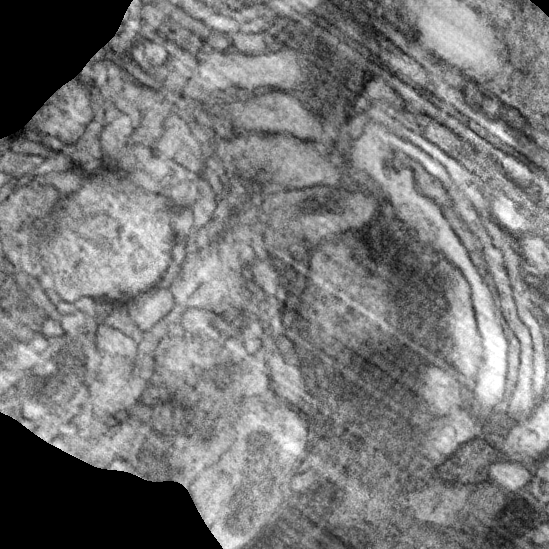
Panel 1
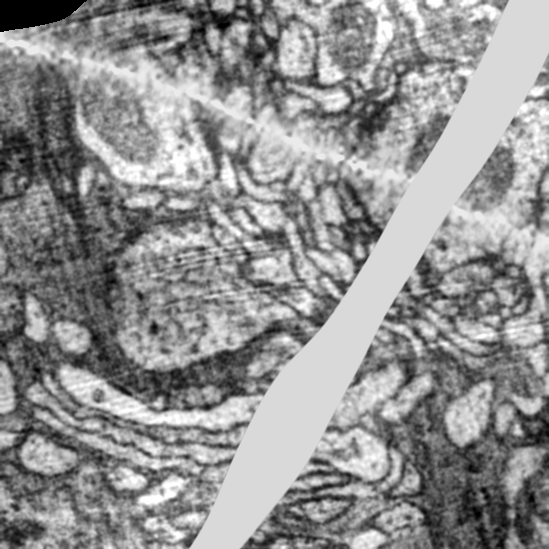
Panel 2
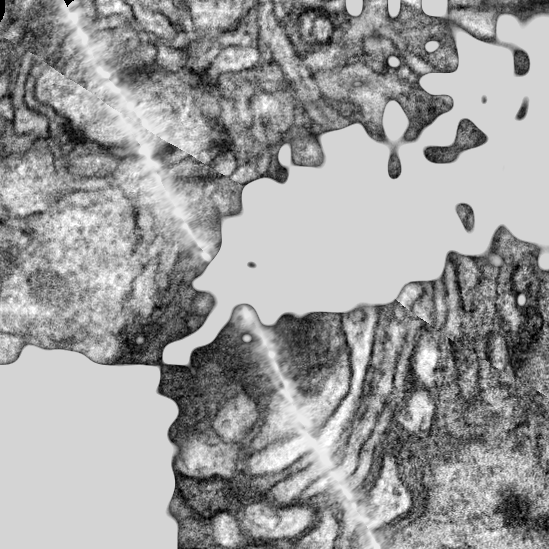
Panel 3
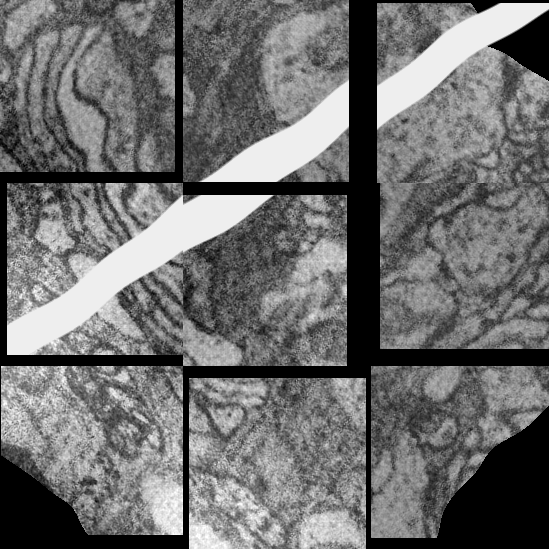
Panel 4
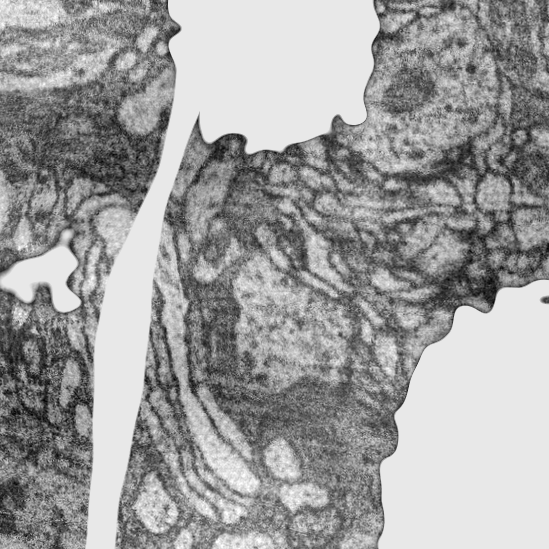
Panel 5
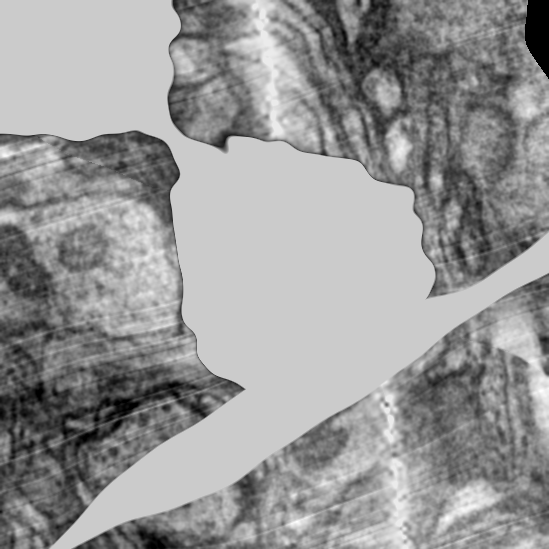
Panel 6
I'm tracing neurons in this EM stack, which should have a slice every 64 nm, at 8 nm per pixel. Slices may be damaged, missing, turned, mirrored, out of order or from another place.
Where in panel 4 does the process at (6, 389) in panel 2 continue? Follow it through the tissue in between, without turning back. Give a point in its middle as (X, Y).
(40, 8)

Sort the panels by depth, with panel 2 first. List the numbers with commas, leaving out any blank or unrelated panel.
2, 5, 1, 3, 6, 4

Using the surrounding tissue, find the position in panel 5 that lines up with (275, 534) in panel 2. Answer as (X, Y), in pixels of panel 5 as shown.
(34, 325)

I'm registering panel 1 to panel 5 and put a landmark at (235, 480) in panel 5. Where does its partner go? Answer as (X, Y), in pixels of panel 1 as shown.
(497, 372)

